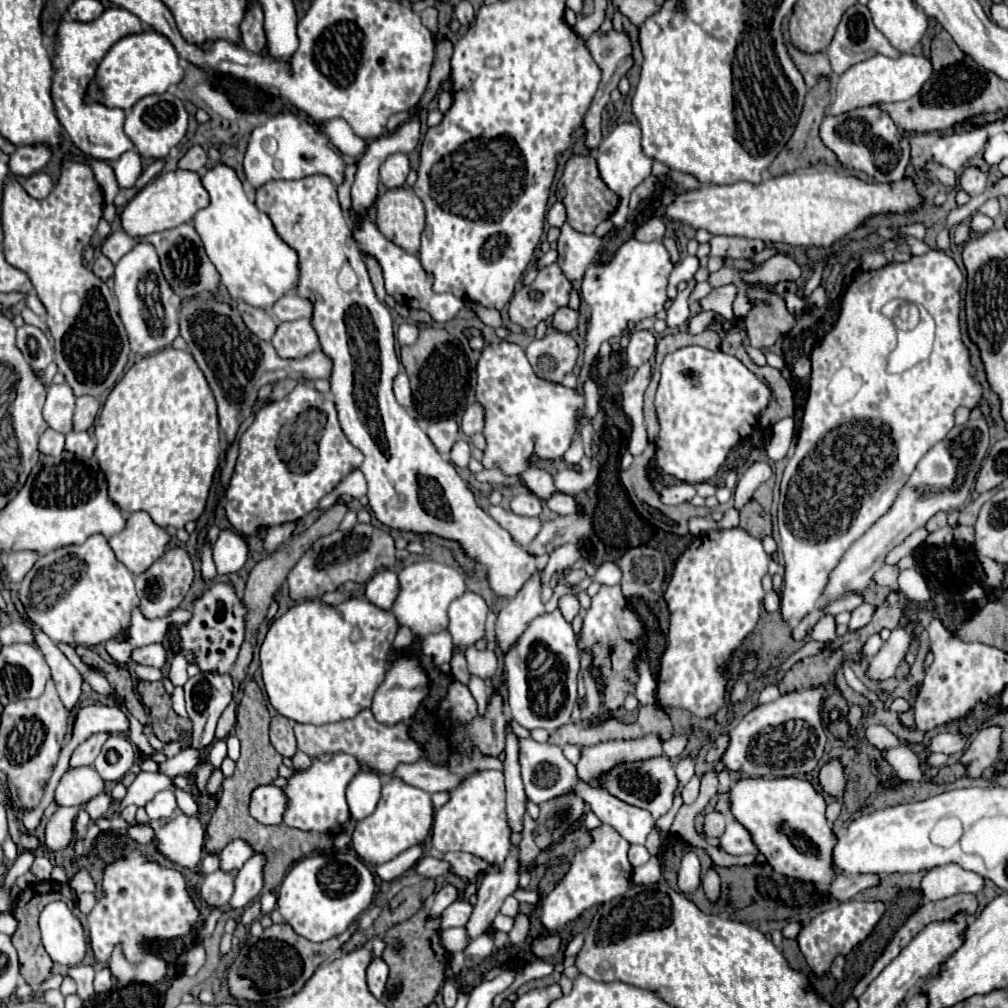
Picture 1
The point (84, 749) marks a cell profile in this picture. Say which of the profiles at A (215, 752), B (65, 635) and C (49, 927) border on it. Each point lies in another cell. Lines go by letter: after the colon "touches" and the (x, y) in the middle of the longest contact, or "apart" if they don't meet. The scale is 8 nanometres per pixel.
A: apart
B: apart
C: apart

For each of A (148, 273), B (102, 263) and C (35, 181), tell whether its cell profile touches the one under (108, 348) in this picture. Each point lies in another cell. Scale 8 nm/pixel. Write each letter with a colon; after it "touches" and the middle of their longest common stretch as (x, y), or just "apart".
A: touches (122, 323)
B: touches (95, 274)
C: touches (35, 197)

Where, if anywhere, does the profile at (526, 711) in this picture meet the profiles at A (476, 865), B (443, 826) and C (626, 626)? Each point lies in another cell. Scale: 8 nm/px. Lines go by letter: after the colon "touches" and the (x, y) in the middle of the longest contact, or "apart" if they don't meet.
A: apart
B: apart
C: touches (577, 643)

